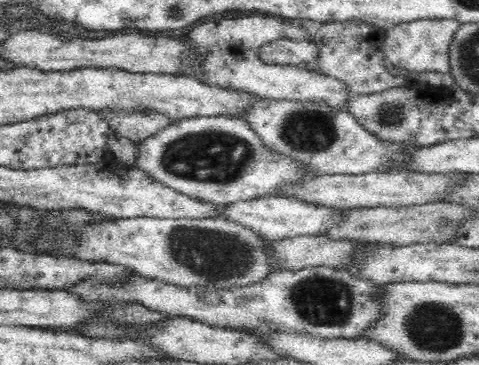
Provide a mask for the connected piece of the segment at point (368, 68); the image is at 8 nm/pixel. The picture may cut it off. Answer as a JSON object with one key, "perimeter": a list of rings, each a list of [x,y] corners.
{"perimeter":[[[363,19],[322,22],[322,26],[310,42],[317,46],[320,72],[342,81],[349,92],[358,94],[372,94],[392,86],[409,84],[409,78],[404,72],[396,69],[388,61],[388,56],[384,55],[386,33],[386,28],[380,28],[375,23],[363,22]]]}

